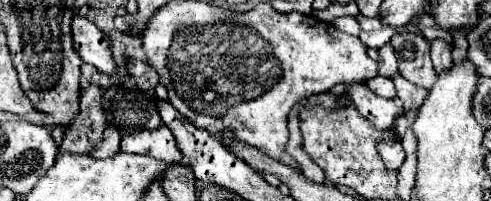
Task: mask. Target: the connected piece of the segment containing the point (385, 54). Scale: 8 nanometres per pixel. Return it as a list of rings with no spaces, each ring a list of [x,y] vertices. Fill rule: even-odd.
[[[384,45],[378,49],[378,75],[384,75],[388,79],[392,79],[398,73],[398,63],[394,57],[394,49],[392,45]]]

